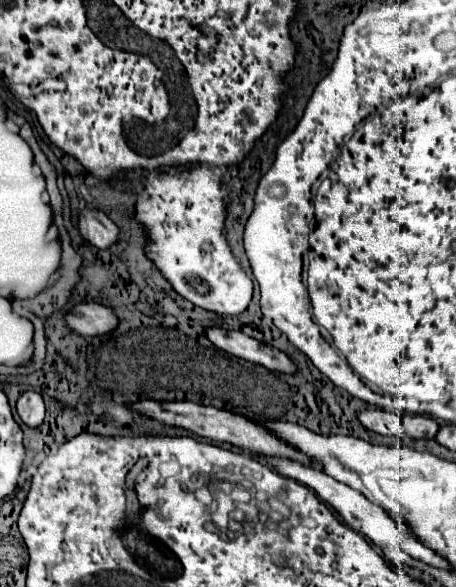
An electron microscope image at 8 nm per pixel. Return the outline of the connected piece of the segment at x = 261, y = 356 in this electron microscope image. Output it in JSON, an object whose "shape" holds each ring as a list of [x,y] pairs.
{"shape":[[[205,328],[203,334],[221,350],[237,356],[237,358],[243,358],[243,360],[249,360],[249,362],[255,362],[255,364],[261,364],[269,370],[277,370],[277,372],[295,372],[295,364],[291,362],[289,356],[285,356],[283,352],[279,352],[277,348],[271,348],[269,344],[263,344],[243,332],[235,332],[235,330],[223,330],[223,328]]]}

